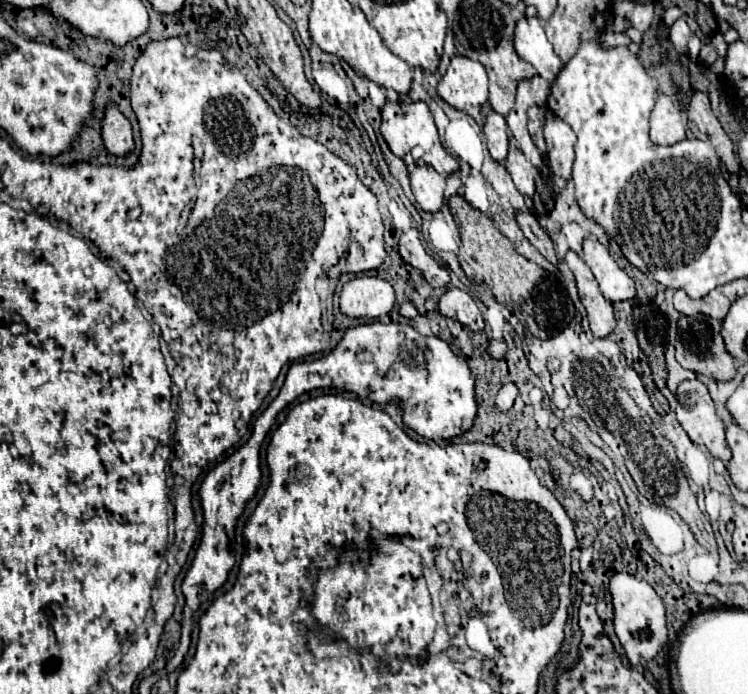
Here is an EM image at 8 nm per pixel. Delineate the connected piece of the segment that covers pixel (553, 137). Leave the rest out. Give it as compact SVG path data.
M546 110L544 138L546 138L548 162L550 162L554 178L570 180L572 178L572 160L574 160L574 144L576 144L574 130L562 118L558 118L556 114Z

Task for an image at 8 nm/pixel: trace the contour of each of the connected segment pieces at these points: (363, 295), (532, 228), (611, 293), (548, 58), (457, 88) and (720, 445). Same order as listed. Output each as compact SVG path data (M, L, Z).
M360 276L344 284L340 312L350 318L376 318L388 314L396 304L394 288L378 276Z
M516 214L516 220L518 220L518 224L520 224L520 228L522 228L522 232L524 232L524 236L540 250L540 254L544 256L544 258L548 258L554 266L558 266L558 256L556 256L556 252L554 252L554 244L552 244L552 240L550 240L550 236L546 234L546 230L538 224L538 220L532 216L532 214Z
M596 238L584 240L584 262L594 272L600 290L608 302L620 302L620 300L632 300L634 280L616 264L616 260L608 254L608 248L602 246Z
M520 18L516 22L514 50L524 62L532 64L536 72L548 82L552 82L562 68L562 60L554 54L552 44L548 42L538 18Z
M456 54L436 88L450 106L470 114L480 126L484 124L480 108L488 100L488 76L480 62Z
M692 378L684 380L678 386L676 396L676 418L690 440L696 444L704 444L712 456L730 460L730 448L724 436L724 422L714 410L708 388L700 380Z

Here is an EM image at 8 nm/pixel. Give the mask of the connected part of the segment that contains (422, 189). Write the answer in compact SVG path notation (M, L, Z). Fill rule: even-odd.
M422 164L422 166L412 166L410 168L410 186L416 202L420 204L422 210L426 212L438 212L444 202L444 188L446 188L446 178L438 174L432 166Z

